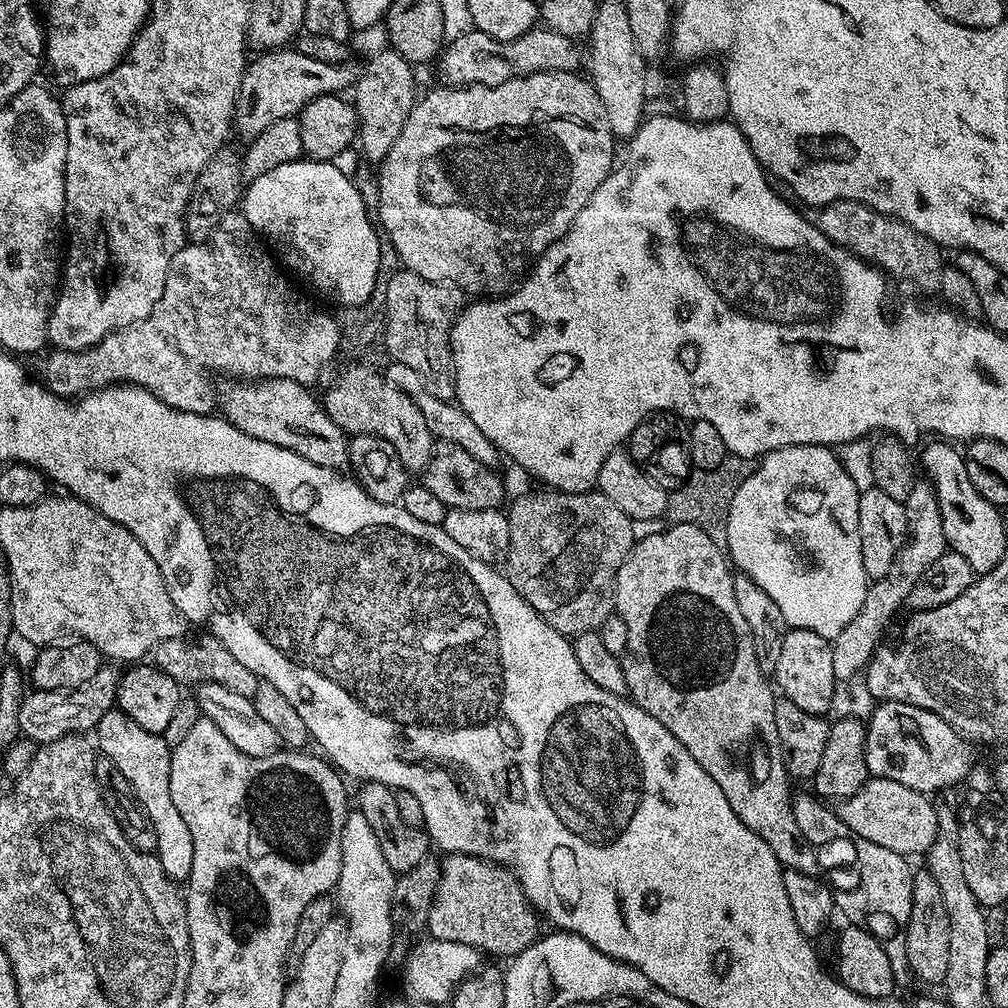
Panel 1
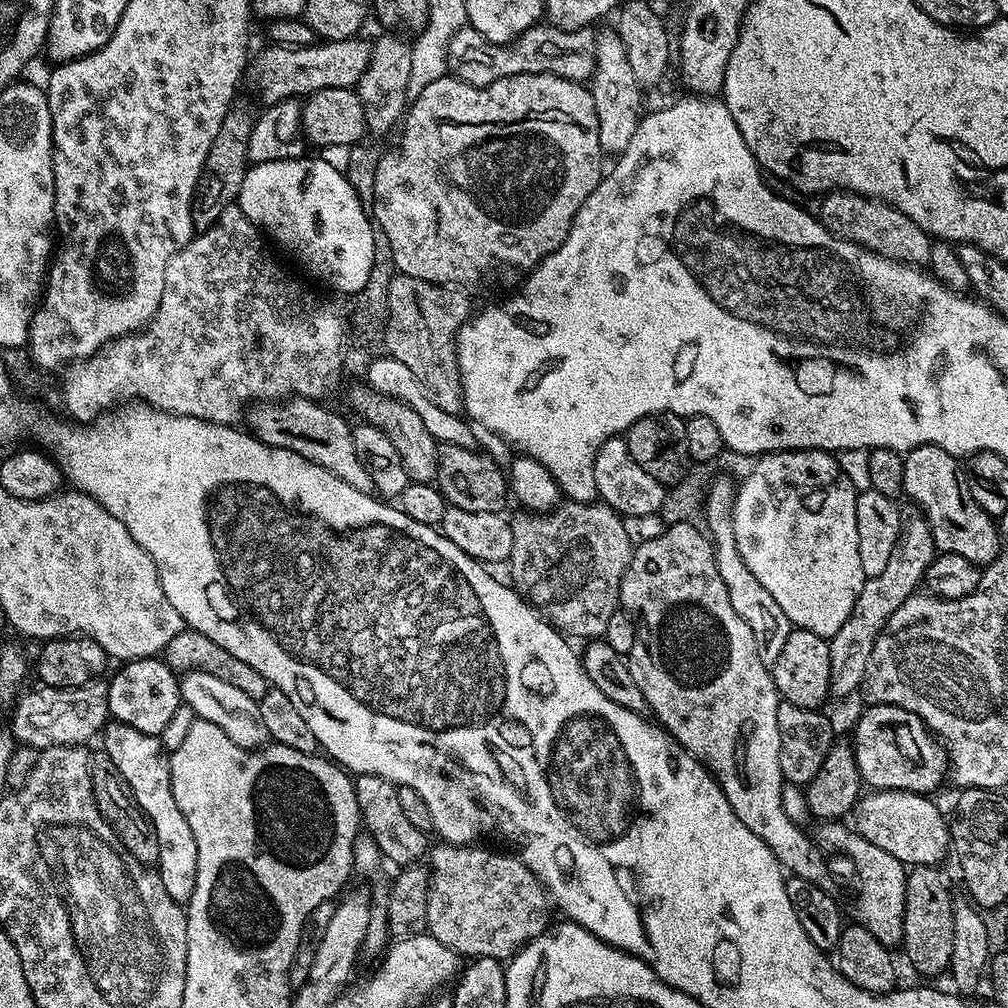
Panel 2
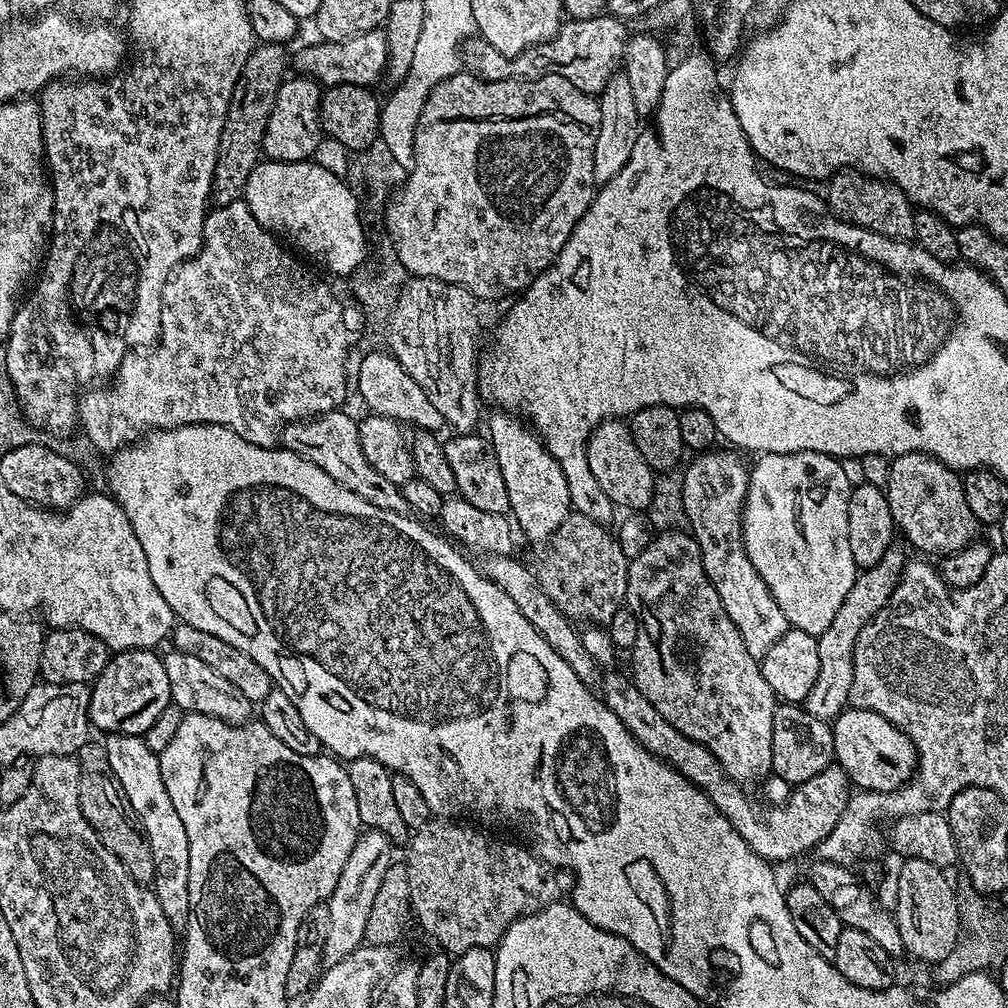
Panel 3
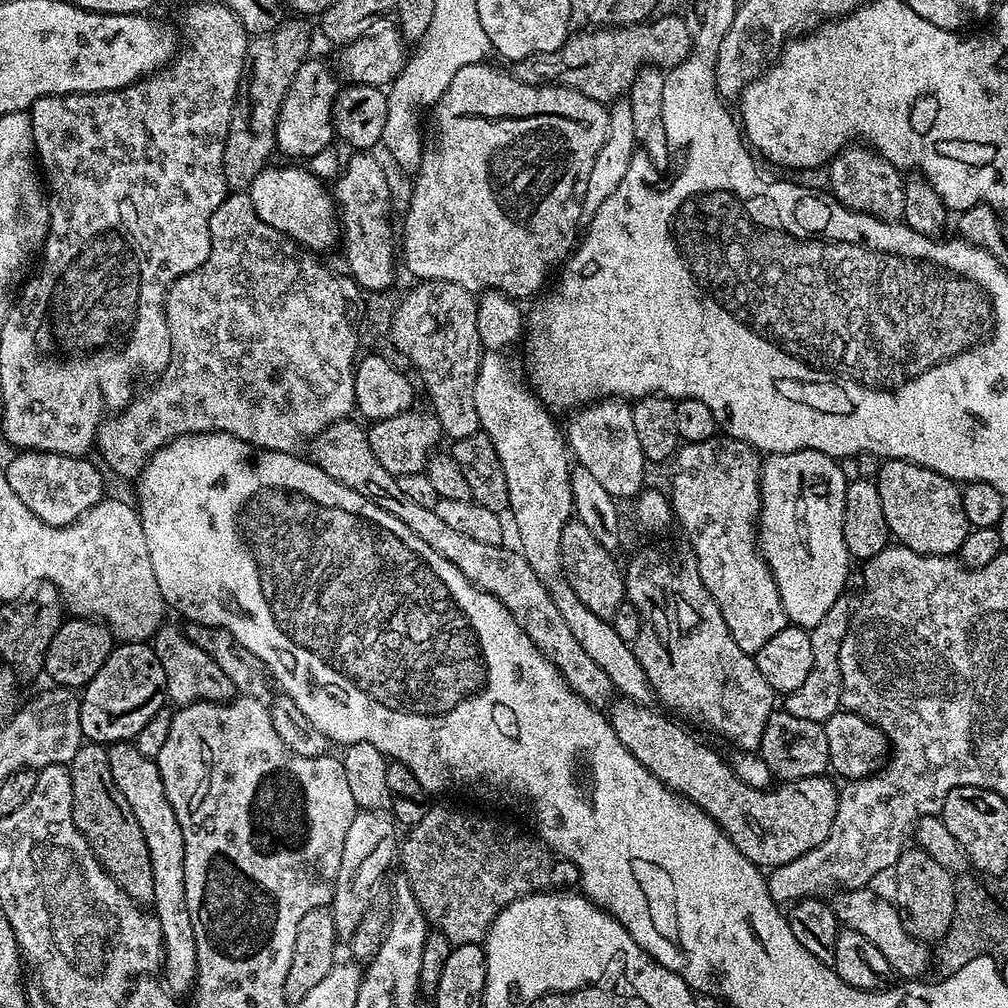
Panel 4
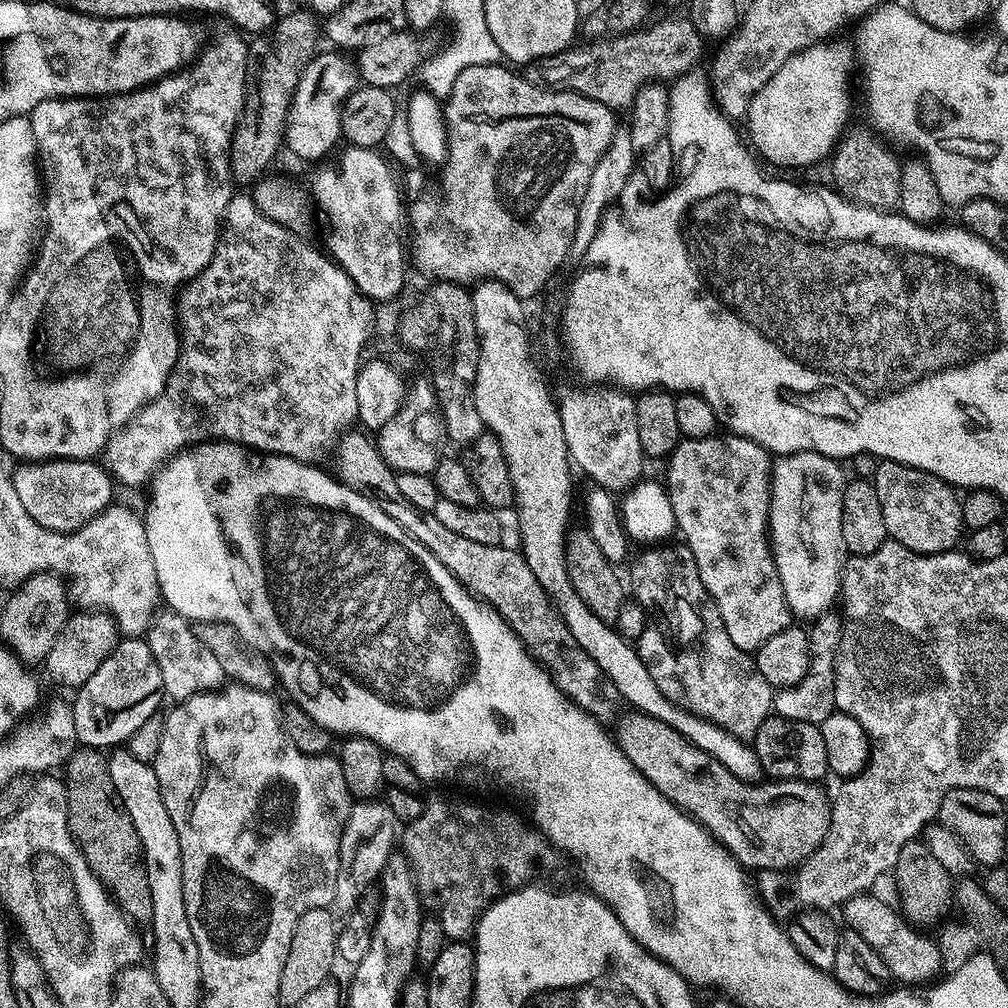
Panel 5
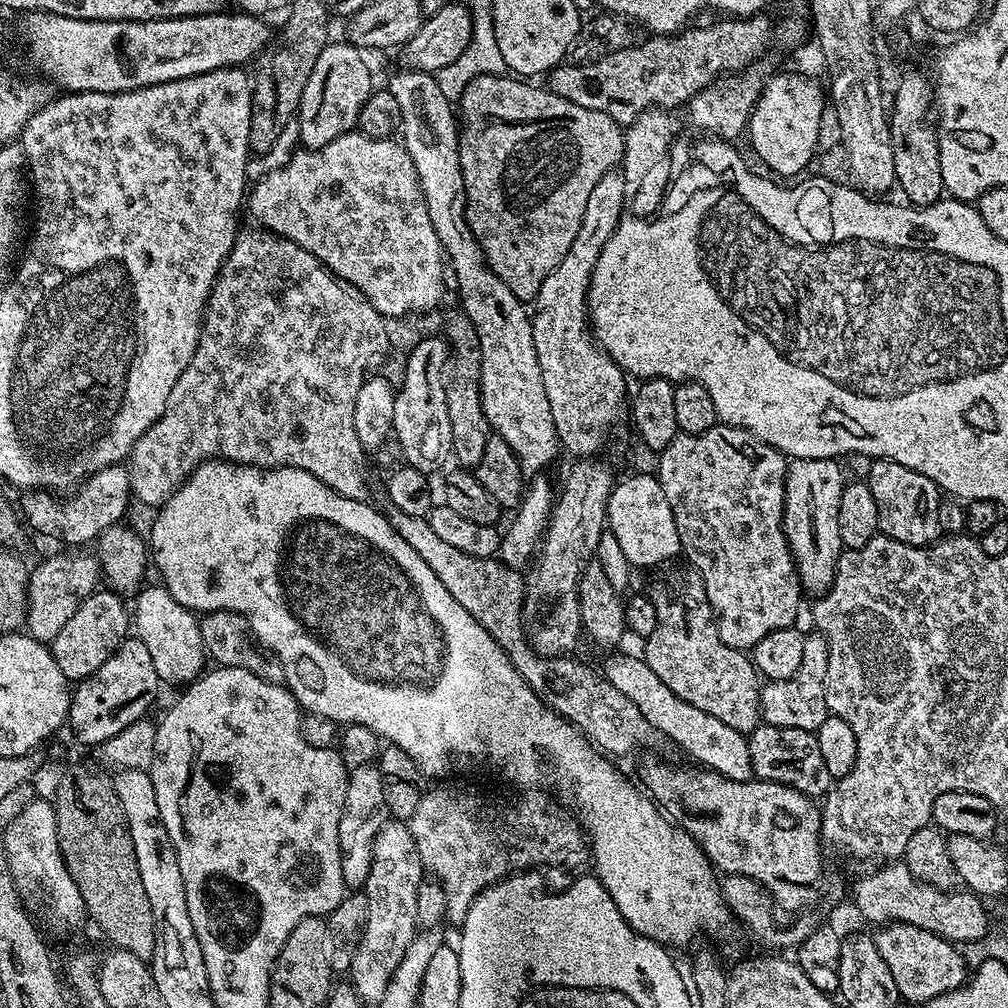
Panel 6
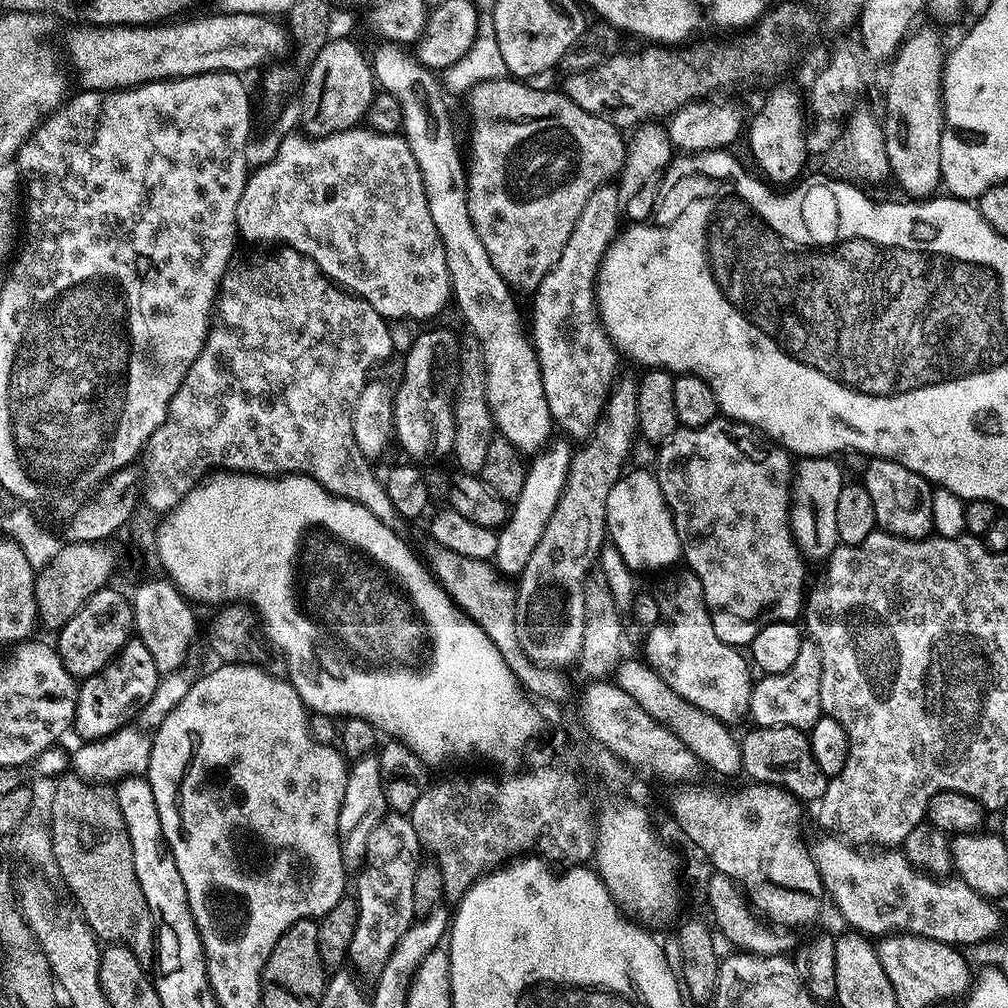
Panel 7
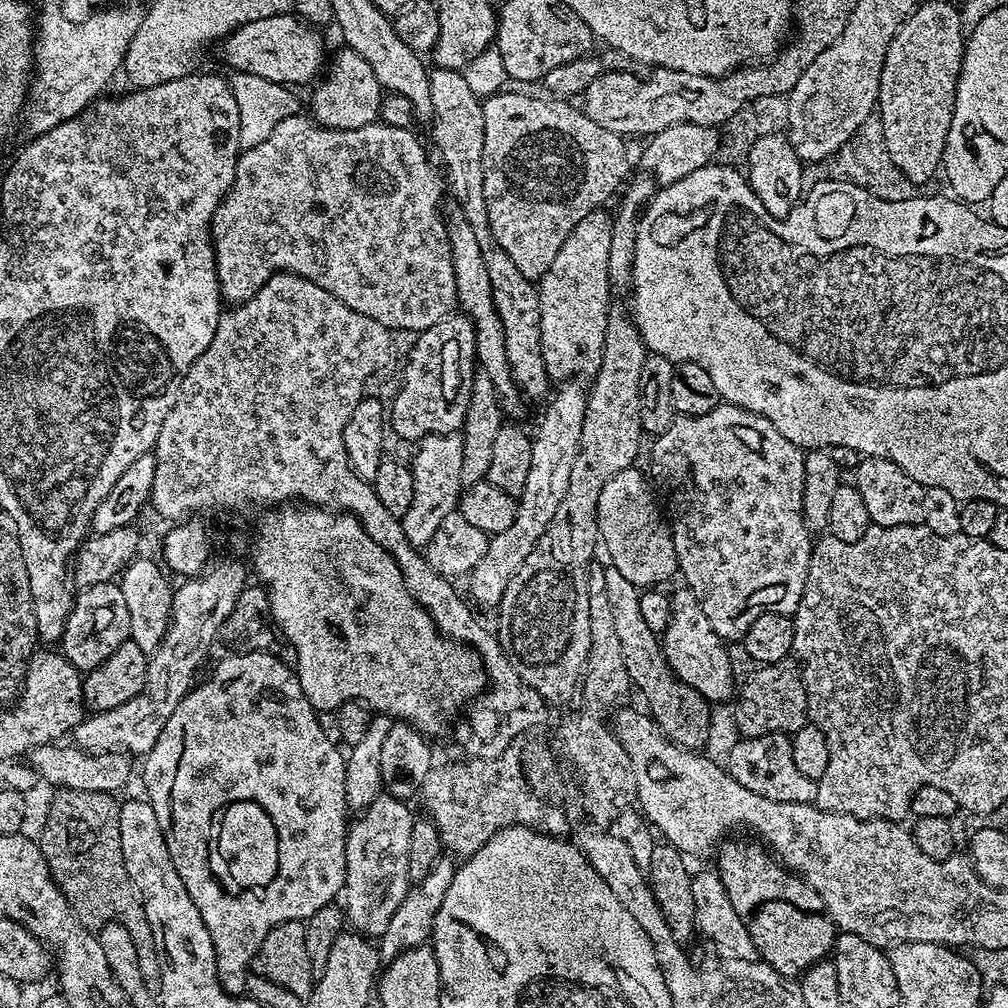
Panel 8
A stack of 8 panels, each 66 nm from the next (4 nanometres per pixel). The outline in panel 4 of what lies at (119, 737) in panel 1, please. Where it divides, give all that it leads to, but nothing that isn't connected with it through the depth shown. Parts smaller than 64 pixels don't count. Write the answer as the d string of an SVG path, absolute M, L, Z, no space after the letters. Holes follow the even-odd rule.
M117 742L107 745L110 758L110 774L114 774L114 786L122 790L122 798L130 802L138 826L146 838L150 854L150 870L154 878L154 898L151 907L162 930L164 943L164 963L162 980L168 992L176 998L187 997L196 983L196 943L194 926L190 926L190 910L186 906L186 886L184 885L184 843L178 818L166 798L162 786L162 774L155 759L144 757L132 742Z

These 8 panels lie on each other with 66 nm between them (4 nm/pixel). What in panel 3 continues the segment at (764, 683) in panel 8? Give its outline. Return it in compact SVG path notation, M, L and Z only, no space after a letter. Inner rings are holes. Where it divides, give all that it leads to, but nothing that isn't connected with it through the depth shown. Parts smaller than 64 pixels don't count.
M893 546L882 554L873 568L861 571L854 586L850 586L850 594L846 594L846 602L842 602L838 614L834 614L834 622L830 622L830 626L826 626L824 633L818 637L818 679L802 705L807 712L814 714L814 718L831 722L849 707L850 682L854 682L854 646L858 642L858 634L862 634L873 617L884 609L909 559L909 553Z

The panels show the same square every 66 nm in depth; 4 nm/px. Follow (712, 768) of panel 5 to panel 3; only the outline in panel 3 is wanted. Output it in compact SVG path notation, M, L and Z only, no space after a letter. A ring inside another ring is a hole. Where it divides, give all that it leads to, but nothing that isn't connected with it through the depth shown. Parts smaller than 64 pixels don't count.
M620 672L603 673L598 684L598 692L604 704L613 712L618 714L622 726L631 734L640 745L650 754L654 754L659 760L665 760L671 768L676 768L690 782L694 782L714 802L714 806L746 838L750 850L758 854L764 860L777 862L776 860L792 860L803 852L811 853L821 844L825 838L838 826L838 818L842 818L842 810L846 810L848 798L852 795L854 788L848 779L846 770L840 768L837 763L832 763L822 774L814 774L806 782L795 785L790 798L783 804L765 806L763 803L755 804L747 796L745 789L736 781L731 780L722 770L722 766L698 742L686 738L650 702L646 702L646 694L638 690L635 680L631 675Z

